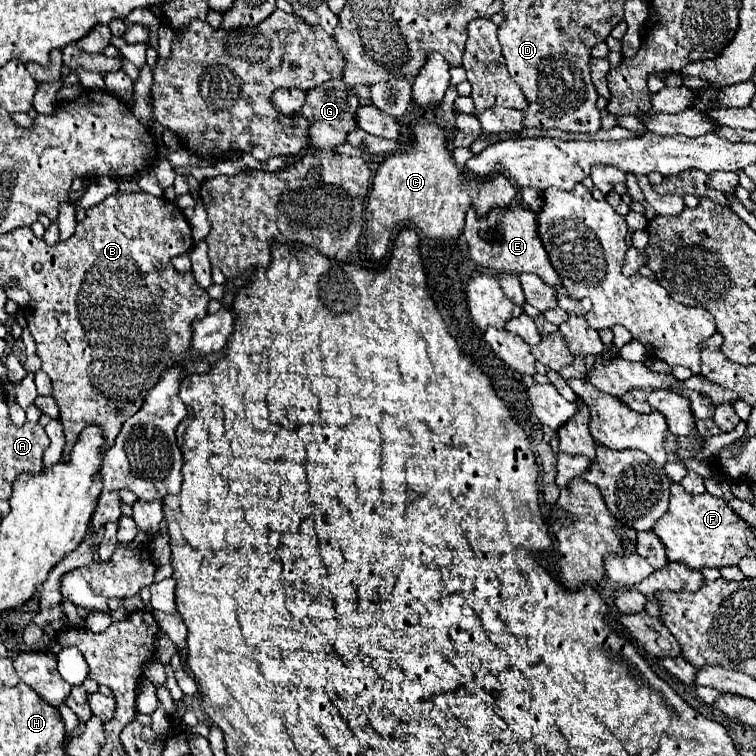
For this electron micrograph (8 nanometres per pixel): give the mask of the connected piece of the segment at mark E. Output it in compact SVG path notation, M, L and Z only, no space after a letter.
M513 204L503 212L499 208L493 208L493 212L489 212L483 218L477 218L475 210L471 208L467 212L463 236L467 240L469 254L471 254L475 264L489 268L489 270L495 270L499 274L521 276L525 272L531 272L531 274L537 274L541 280L545 280L553 288L561 286L561 278L553 270L549 256L547 256L547 252L545 252L545 248L537 236L535 212L531 212L529 208L523 208L519 204Z

